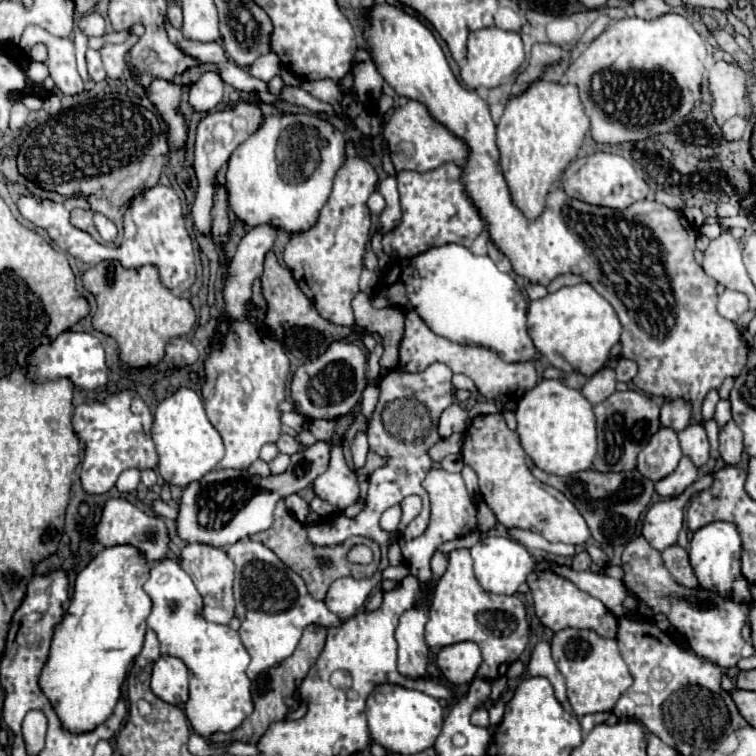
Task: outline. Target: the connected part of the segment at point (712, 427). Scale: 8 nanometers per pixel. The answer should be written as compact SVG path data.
M711 418L711 420L705 422L705 430L707 430L707 436L709 436L709 440L711 440L711 454L713 454L715 458L719 458L719 452L717 452L717 434L719 434L719 426L717 426L715 418Z

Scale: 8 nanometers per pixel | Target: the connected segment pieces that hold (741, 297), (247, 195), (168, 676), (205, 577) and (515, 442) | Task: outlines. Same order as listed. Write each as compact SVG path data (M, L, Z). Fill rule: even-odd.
M725 290L721 296L719 296L719 314L729 318L729 320L737 320L743 312L747 312L749 308L749 302L747 302L747 296L743 292L737 292L737 290Z
M271 114L261 128L249 136L229 158L225 184L229 192L229 206L247 226L275 224L275 228L289 234L307 232L307 228L315 226L343 160L345 138L329 120L323 120L317 114Z
M161 656L153 666L151 690L167 704L181 706L189 698L187 666L173 656Z
M187 544L181 552L181 566L191 576L193 584L197 586L197 590L199 590L203 602L205 602L205 618L209 622L229 624L229 620L233 618L233 610L235 610L233 590L231 590L235 564L229 560L225 550L205 546L205 544Z
M481 414L471 420L471 426L465 430L461 456L463 462L477 472L481 496L503 526L537 532L549 542L565 542L573 546L589 542L589 528L575 504L531 474L519 438L507 428L501 414Z

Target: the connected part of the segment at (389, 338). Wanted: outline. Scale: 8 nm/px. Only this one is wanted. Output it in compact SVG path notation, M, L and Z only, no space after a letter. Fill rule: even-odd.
M365 294L365 300L361 300L361 310L355 304L355 318L357 318L357 326L363 328L367 334L377 334L383 340L383 356L379 361L381 368L391 370L397 366L397 350L403 338L403 318L405 314L395 308L381 308L375 310L371 306L371 296Z

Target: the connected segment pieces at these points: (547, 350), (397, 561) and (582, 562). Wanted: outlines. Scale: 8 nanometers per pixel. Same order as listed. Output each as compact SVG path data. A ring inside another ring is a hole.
M587 282L563 286L527 308L527 328L537 350L551 366L563 372L593 376L609 360L609 350L619 342L621 324L613 306Z
M394 539L390 540L390 546L388 549L388 560L390 565L392 566L398 566L404 561L399 544Z
M581 550L579 554L573 556L573 564L571 564L573 570L589 570L589 566L591 566L591 558L585 550Z

